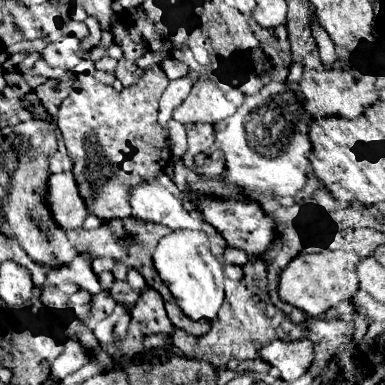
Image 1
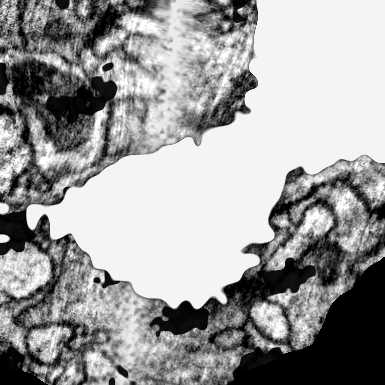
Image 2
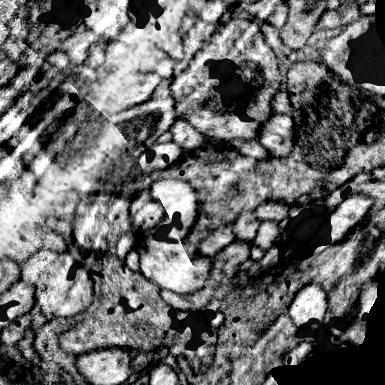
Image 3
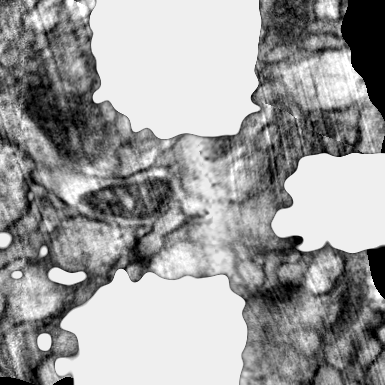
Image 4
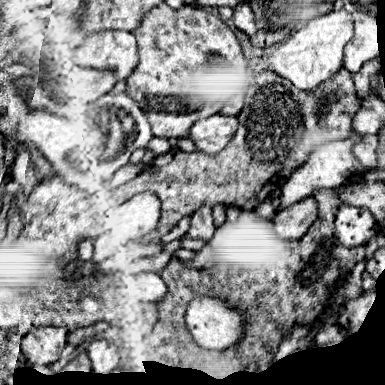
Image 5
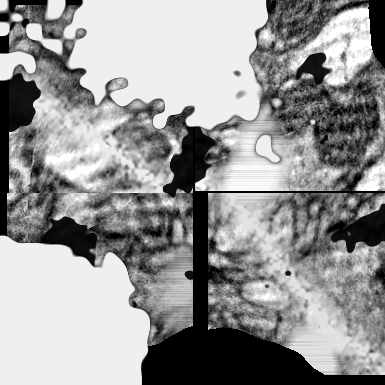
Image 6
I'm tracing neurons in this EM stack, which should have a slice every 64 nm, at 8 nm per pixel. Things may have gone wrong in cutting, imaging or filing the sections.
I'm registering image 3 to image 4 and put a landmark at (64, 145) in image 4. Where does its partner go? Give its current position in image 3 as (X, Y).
(59, 149)

